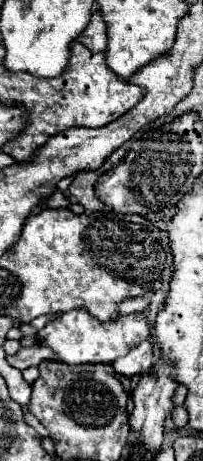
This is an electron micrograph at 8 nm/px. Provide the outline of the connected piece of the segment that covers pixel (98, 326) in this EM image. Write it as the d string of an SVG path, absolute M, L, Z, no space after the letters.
M74 309L70 313L58 315L44 329L38 331L36 339L40 345L54 349L62 363L82 365L82 363L114 363L118 357L126 355L128 349L146 341L150 337L150 325L142 313L120 315L112 321L100 323L96 317L90 317L86 309Z

